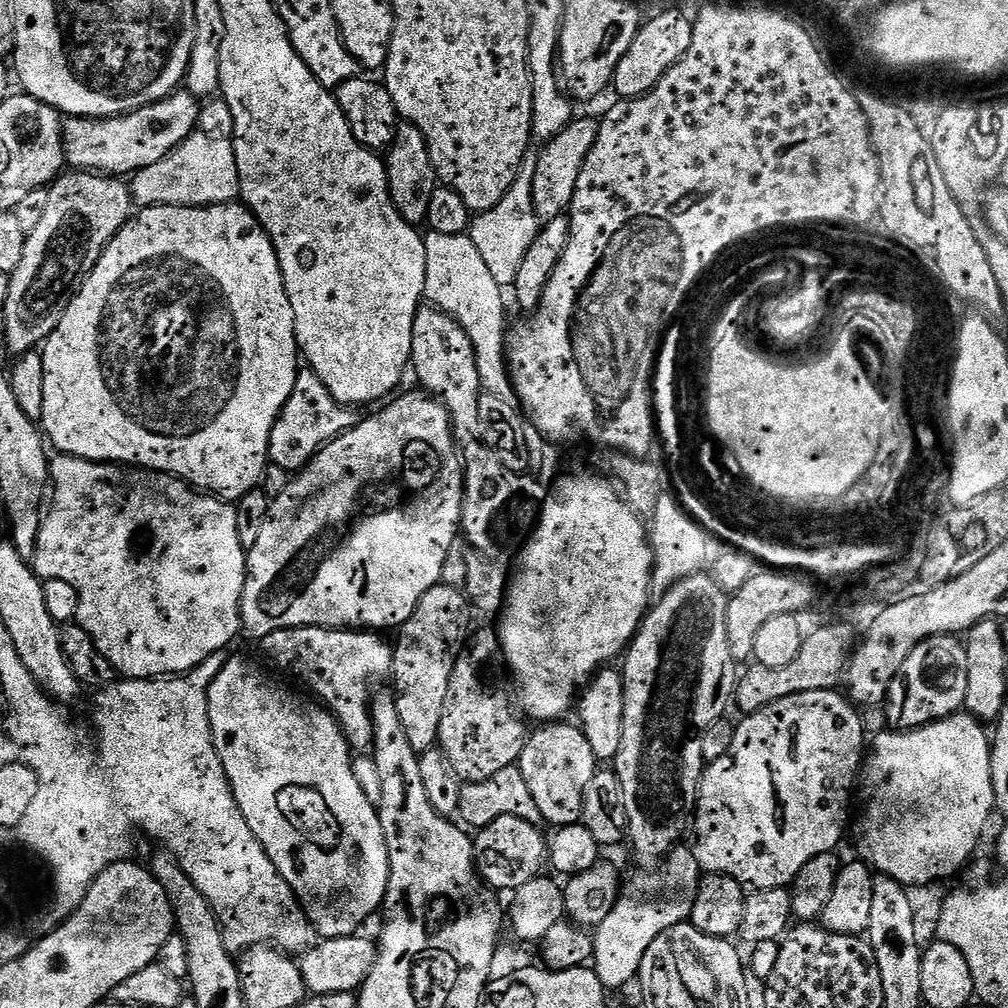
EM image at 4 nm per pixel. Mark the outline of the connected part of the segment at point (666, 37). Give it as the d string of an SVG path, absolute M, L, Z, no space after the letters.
M660 12L653 20L645 19L640 26L640 33L634 38L630 50L618 62L615 74L612 75L612 84L616 88L616 96L631 98L644 96L684 57L686 50L690 50L692 41L692 20L684 17L680 12Z

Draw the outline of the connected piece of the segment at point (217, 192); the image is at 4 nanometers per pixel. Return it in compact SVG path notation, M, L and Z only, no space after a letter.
M200 135L186 137L167 160L154 162L154 166L146 166L131 177L132 198L140 208L207 208L209 204L232 202L239 197L238 162L231 139Z

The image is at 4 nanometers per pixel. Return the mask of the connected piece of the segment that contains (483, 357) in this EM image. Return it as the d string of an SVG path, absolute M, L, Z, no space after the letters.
M429 231L424 236L424 245L426 246L426 286L424 287L424 294L427 303L453 316L462 326L462 330L466 330L466 334L470 334L470 342L474 346L474 354L480 371L481 389L503 400L515 401L516 389L512 386L512 377L506 359L505 289L500 288L498 282L494 282L494 277L490 275L490 269L486 267L486 261L482 259L482 254L478 254L478 246L474 246L471 235L459 236L458 234L438 234Z

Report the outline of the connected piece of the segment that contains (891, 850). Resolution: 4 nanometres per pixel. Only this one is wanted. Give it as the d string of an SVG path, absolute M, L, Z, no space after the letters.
M961 710L954 716L947 716L945 720L936 720L925 728L914 728L910 732L899 730L883 730L876 737L871 737L870 751L862 765L862 792L868 797L864 800L864 813L860 816L860 833L856 836L856 848L859 859L871 866L877 873L894 878L900 884L913 886L912 884L932 884L943 876L952 876L972 856L972 851L980 844L980 835L988 824L988 819L996 812L996 795L994 794L994 782L992 781L992 767L990 766L990 750L992 742L989 733L984 732L985 725L976 717L968 715Z

